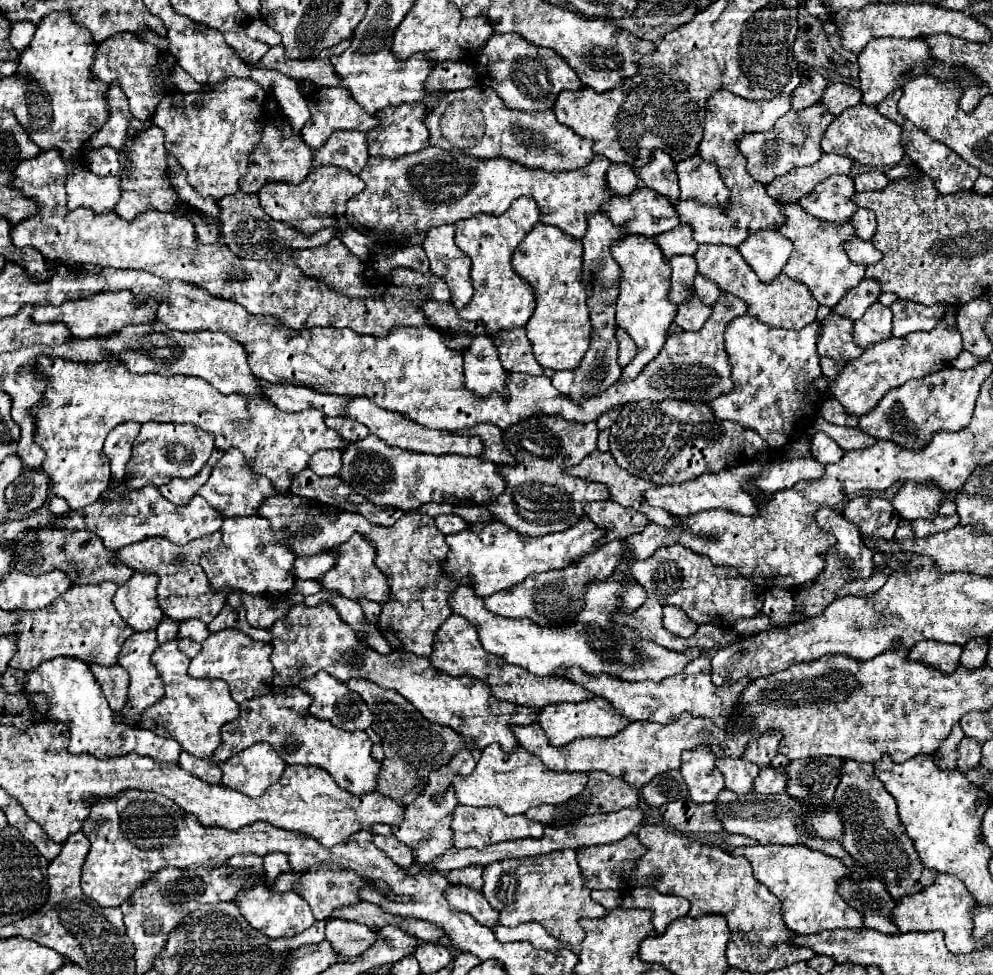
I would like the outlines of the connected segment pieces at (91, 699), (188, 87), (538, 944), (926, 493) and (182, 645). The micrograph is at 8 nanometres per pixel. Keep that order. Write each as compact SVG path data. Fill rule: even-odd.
M55 658L55 660L43 662L39 668L35 668L35 672L27 672L23 692L25 694L45 694L47 704L49 704L45 720L69 724L69 730L71 730L69 752L71 754L85 752L95 758L109 758L109 756L125 756L129 752L137 752L157 762L169 762L169 764L179 762L179 756L183 750L177 740L153 736L153 732L149 730L133 728L125 722L115 720L115 712L109 708L97 680L93 678L89 666L83 664L81 660Z
M177 64L173 66L173 72L171 72L171 82L177 90L181 92L201 92L203 86L197 84L195 80L191 80L191 76L187 76L187 72L183 72L183 68L179 68Z
M525 922L525 924L519 924L515 928L497 926L495 928L495 936L497 936L497 940L503 940L503 942L527 940L527 942L535 944L535 948L543 948L543 950L551 950L551 948L555 948L555 950L559 950L559 948L573 948L569 944L563 944L561 940L555 940L555 936L551 936L537 922Z
M903 484L901 492L895 496L893 506L905 520L917 518L935 518L939 502L943 498L953 498L955 494L945 494L935 486L917 486L917 484Z
M181 638L179 640L179 648L192 659L200 652L202 646L201 643L195 642L194 640Z

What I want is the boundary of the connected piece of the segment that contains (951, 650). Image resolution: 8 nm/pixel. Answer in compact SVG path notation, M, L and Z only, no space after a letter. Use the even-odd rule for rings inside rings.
M933 640L923 642L923 644L915 644L911 648L909 658L913 660L921 660L945 674L953 672L955 666L959 664L959 656L961 656L961 648L959 646L951 646L951 644L935 644Z

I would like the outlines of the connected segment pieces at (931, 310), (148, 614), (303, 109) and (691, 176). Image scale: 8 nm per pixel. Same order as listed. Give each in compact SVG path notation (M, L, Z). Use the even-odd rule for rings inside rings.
M897 300L895 304L891 304L891 312L893 312L893 334L901 338L917 330L935 328L945 312L945 306L943 304L923 306L911 300Z
M135 572L133 578L119 586L113 604L121 618L135 630L155 630L163 618L159 606L155 604L155 584L157 576L149 572Z
M251 70L251 78L255 82L259 82L261 86L265 86L267 94L277 98L283 114L291 122L291 128L297 134L301 134L303 126L310 118L310 111L308 100L299 94L297 82L293 82L291 78L287 78L279 72L273 72L273 70Z
M701 156L679 162L677 174L681 186L681 200L697 200L711 206L731 204L731 192L723 184L717 166L705 162Z

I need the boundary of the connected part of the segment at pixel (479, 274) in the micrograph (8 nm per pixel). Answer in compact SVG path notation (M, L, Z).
M523 198L515 200L515 204L511 204L511 208L501 216L479 214L475 218L455 222L455 244L471 258L471 280L475 290L467 308L459 310L459 316L463 320L481 322L487 328L487 334L521 328L531 318L531 310L535 308L535 292L521 276L513 272L511 256L537 220L539 210L535 200Z

